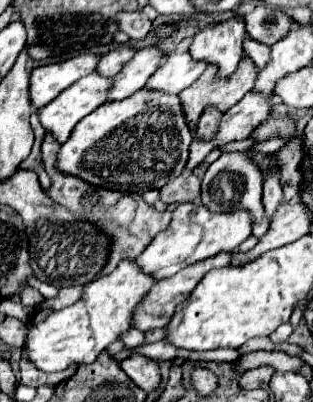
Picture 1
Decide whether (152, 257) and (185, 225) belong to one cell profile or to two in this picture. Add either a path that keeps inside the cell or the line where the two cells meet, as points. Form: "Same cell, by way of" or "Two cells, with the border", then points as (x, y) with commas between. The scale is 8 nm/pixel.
Same cell, by way of (161, 259)

